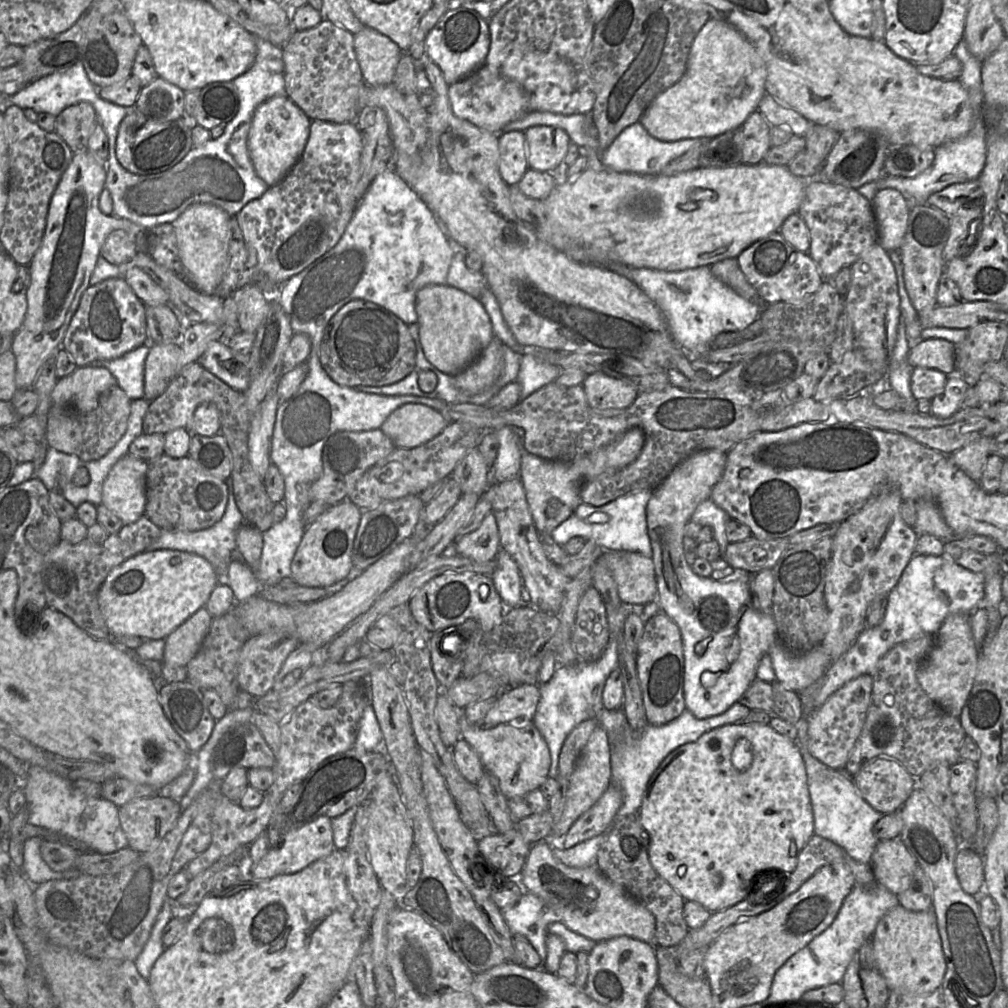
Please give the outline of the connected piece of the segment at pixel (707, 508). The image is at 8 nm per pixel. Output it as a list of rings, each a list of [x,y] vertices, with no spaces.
[[[707,499],[702,501],[694,510],[690,521],[702,527],[709,526],[713,531],[713,539],[718,543],[720,557],[725,551],[729,542],[726,538],[725,525],[729,520],[727,513],[719,508],[713,501]]]

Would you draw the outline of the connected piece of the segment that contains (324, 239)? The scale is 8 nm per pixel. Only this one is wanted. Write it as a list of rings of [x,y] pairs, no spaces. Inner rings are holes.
[[[312,120],[308,141],[299,161],[294,165],[294,167],[289,171],[289,173],[281,182],[270,186],[269,189],[261,197],[248,202],[236,214],[236,222],[242,233],[244,244],[248,250],[249,255],[256,258],[256,266],[263,275],[263,283],[260,284],[263,289],[263,293],[267,295],[275,295],[275,291],[277,291],[287,280],[303,271],[306,267],[311,265],[314,261],[316,261],[331,248],[333,248],[339,241],[357,209],[357,201],[355,200],[355,188],[360,177],[362,150],[362,135],[355,122],[337,124],[332,122]]]

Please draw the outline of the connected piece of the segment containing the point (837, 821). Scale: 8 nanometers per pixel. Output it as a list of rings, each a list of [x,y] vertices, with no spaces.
[[[801,717],[796,726],[798,734],[795,741],[806,767],[814,834],[839,845],[854,860],[870,864],[873,851],[879,842],[873,833],[873,827],[884,814],[876,811],[863,799],[852,778],[845,771],[831,769],[810,754],[807,749],[807,717]]]

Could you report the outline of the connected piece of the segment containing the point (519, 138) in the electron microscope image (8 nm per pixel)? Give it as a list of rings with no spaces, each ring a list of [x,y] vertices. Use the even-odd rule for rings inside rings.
[[[510,131],[497,134],[499,134],[499,173],[508,185],[517,186],[529,169],[524,132]]]

